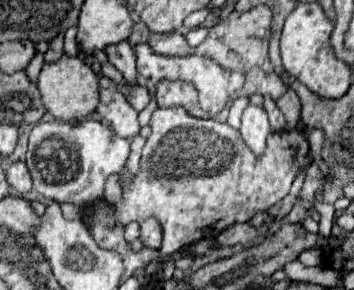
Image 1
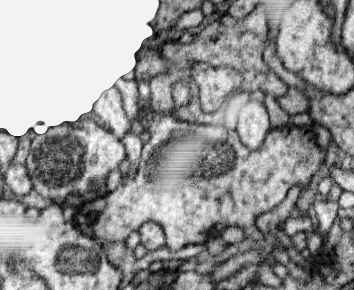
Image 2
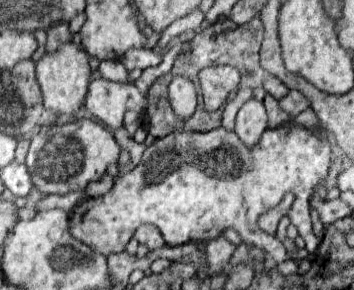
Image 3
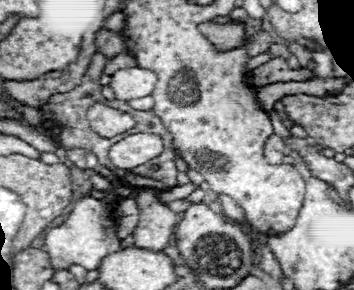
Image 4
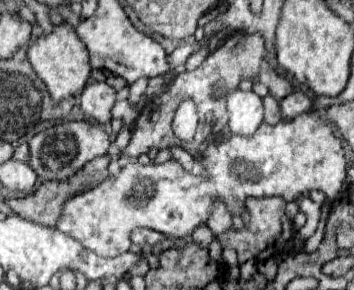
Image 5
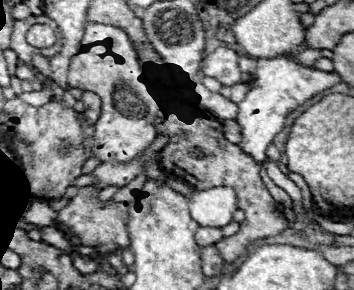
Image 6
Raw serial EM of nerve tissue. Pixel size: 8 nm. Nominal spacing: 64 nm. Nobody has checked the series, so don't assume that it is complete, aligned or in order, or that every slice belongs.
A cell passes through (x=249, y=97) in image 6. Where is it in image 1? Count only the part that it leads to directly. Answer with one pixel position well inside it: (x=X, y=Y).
(x=106, y=22)

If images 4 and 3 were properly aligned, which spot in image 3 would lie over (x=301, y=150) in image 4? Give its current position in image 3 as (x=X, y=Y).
(x=140, y=263)

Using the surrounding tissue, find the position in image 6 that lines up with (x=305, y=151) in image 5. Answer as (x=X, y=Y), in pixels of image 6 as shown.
(x=168, y=271)

